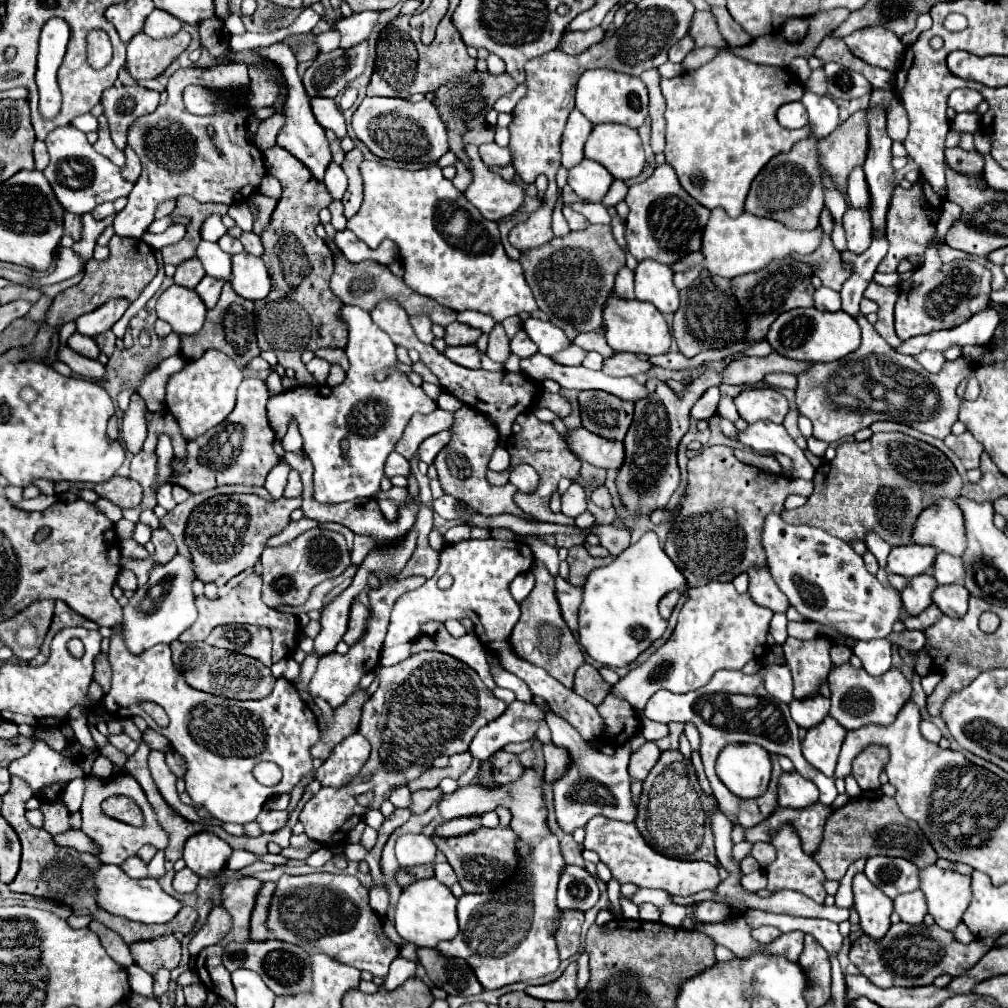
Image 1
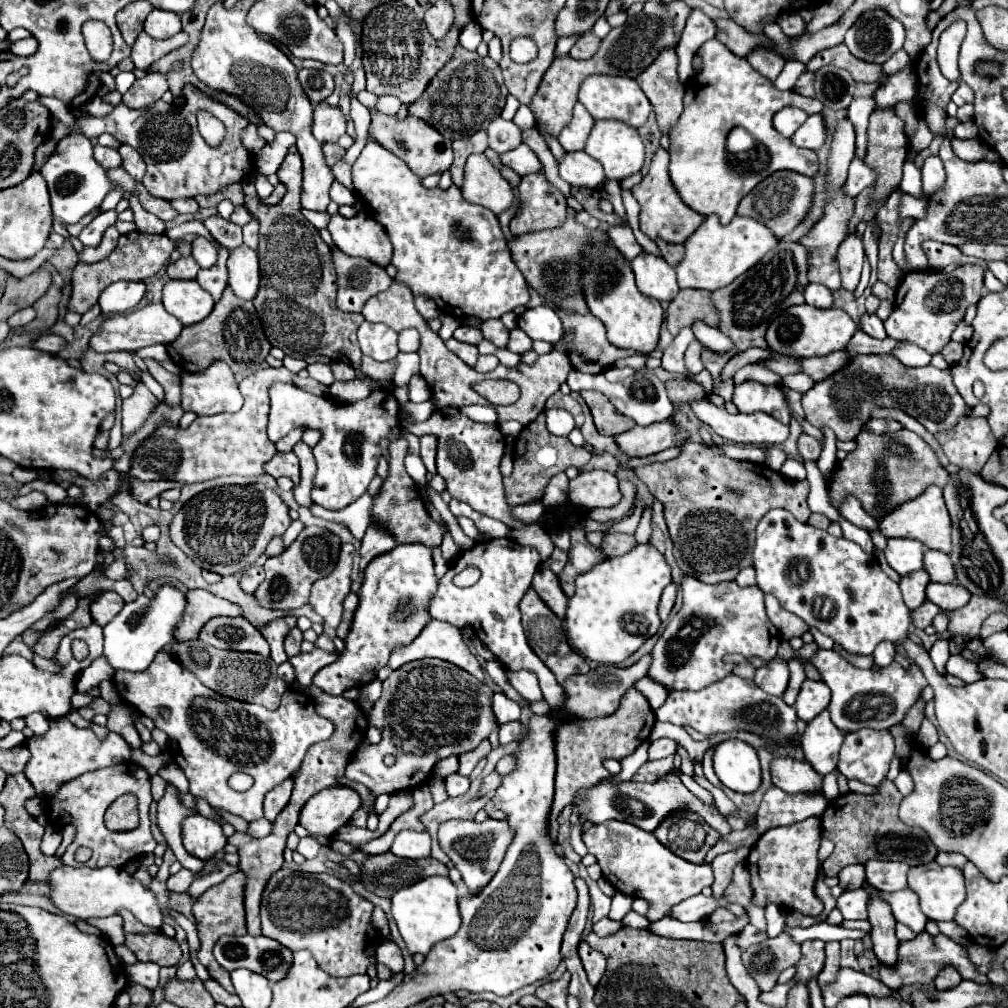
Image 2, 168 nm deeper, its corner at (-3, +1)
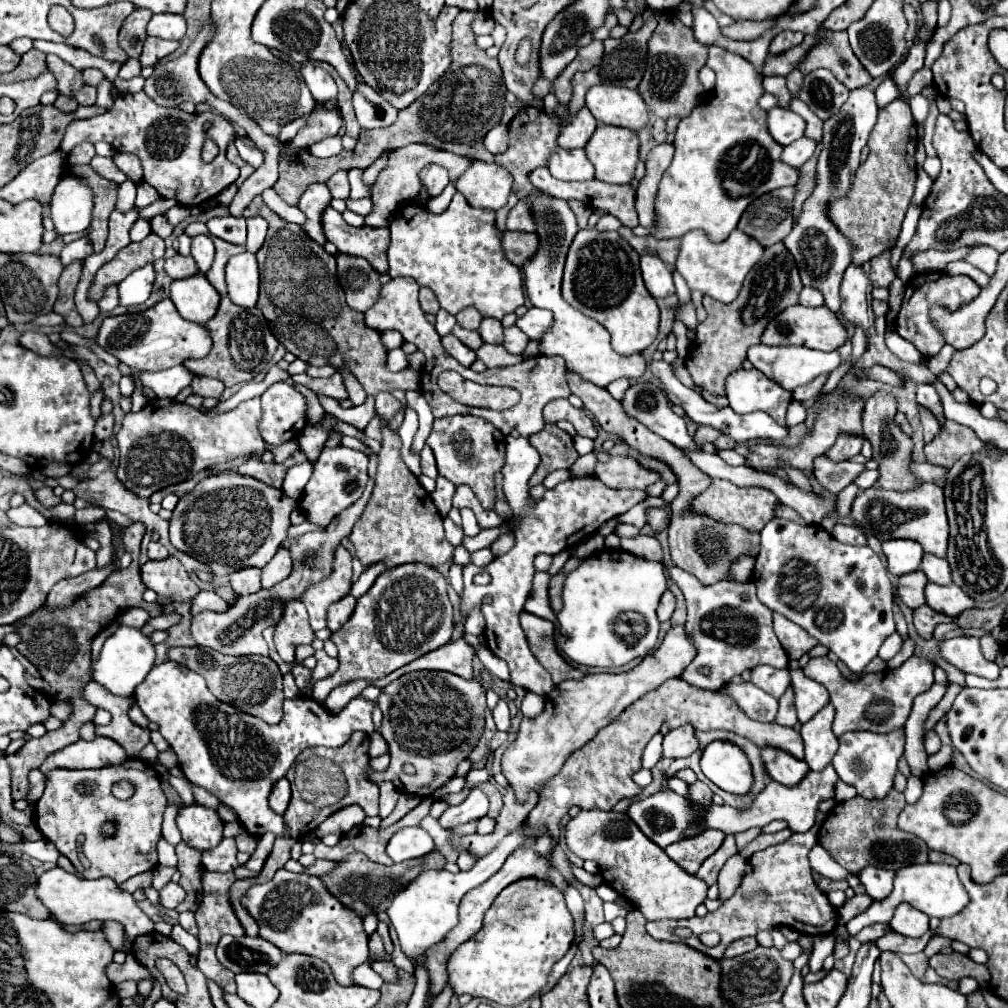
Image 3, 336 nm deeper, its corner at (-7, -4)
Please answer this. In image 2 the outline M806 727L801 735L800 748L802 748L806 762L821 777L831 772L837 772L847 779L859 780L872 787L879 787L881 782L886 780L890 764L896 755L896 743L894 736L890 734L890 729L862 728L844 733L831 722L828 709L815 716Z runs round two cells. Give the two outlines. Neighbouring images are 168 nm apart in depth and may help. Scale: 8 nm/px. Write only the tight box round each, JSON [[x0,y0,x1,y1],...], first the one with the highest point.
[[800,709,844,777],[836,728,896,787]]

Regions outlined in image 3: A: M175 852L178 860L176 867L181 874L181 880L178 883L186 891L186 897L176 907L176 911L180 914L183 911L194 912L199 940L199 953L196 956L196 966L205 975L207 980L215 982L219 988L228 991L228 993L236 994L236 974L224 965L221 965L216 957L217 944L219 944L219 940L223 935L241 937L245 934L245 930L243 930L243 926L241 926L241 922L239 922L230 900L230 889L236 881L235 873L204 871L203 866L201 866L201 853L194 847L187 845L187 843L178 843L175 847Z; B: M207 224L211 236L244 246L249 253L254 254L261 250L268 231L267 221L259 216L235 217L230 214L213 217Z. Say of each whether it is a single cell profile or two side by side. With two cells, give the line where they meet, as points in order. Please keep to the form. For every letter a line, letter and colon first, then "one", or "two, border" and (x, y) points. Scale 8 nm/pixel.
A: two, border (203, 870), (201, 898), (194, 911)
B: two, border (247, 217), (245, 219), (244, 245)

